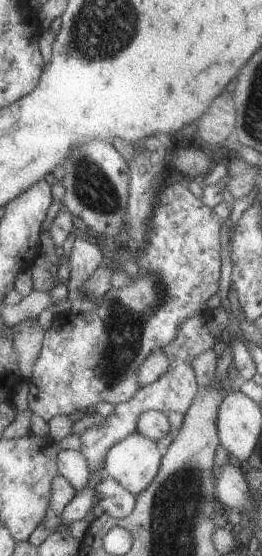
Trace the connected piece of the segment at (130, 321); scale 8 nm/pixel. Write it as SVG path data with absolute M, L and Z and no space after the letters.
M176 182L167 186L163 191L159 191L158 200L153 207L153 216L150 220L150 228L146 235L146 244L142 247L142 250L135 258L135 262L139 265L140 273L133 275L135 282L129 286L115 288L110 286L110 289L104 294L103 297L98 300L98 305L85 315L62 313L53 320L52 325L47 328L42 338L42 345L34 360L33 366L28 383L28 395L27 406L31 412L41 416L41 418L47 423L55 415L69 415L75 412L84 411L89 406L93 406L98 402L110 402L111 404L119 404L128 401L134 396L137 389L136 374L144 358L148 356L153 350L159 350L164 347L177 332L178 326L184 318L196 315L197 313L207 312L206 302L207 299L217 292L217 284L219 284L219 253L221 246L219 245L219 228L221 228L220 219L212 208L204 205L202 200L195 194L195 187L188 183Z

